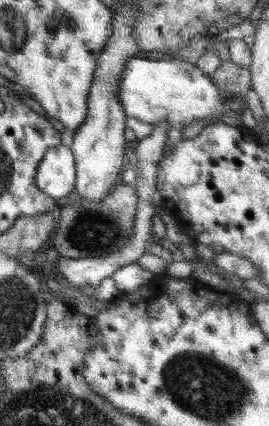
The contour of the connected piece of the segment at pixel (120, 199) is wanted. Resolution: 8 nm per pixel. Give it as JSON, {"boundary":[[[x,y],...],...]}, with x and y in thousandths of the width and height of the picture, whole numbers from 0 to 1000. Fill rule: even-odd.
{"boundary":[[[457,427],[431,434],[368,479],[271,474],[245,486],[212,488],[204,498],[223,498],[223,512],[212,512],[208,542],[186,559],[201,585],[234,603],[275,610],[439,594],[491,552],[509,477],[506,437]]]}

